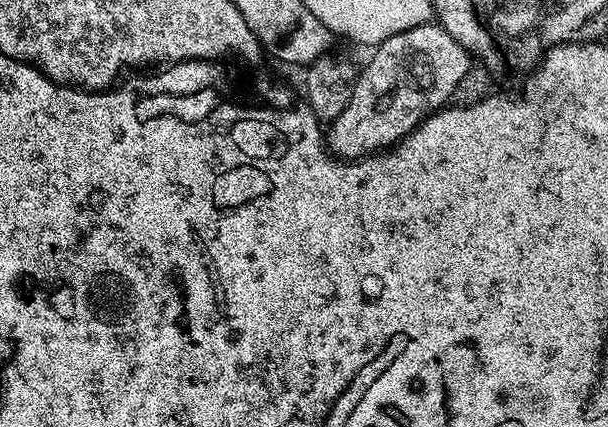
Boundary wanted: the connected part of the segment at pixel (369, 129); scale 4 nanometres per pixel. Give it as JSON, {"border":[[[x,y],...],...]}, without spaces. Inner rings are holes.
{"border":[[[438,24],[418,26],[389,36],[374,47],[367,67],[358,71],[349,108],[326,127],[327,153],[336,160],[357,162],[390,150],[420,124],[452,101],[455,89],[473,67],[471,55]],[[448,101],[448,102],[447,102]]]}

